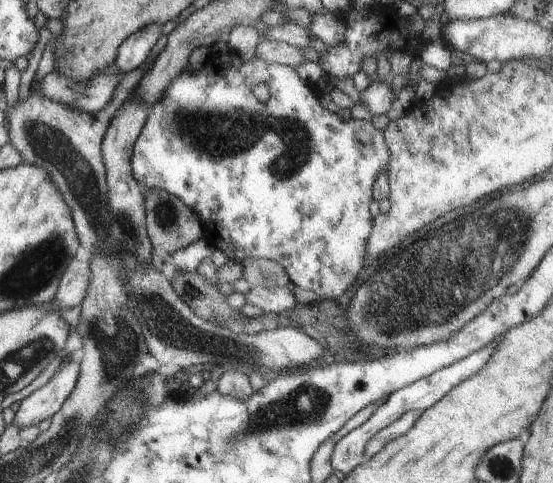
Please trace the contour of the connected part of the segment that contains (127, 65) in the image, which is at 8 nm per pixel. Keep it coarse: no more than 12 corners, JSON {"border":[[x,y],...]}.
{"border":[[150,23],[119,44],[114,61],[124,74],[143,64],[165,27]]}

